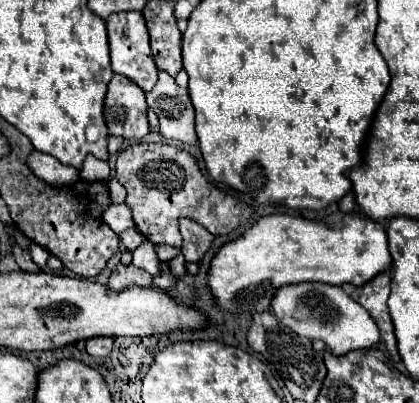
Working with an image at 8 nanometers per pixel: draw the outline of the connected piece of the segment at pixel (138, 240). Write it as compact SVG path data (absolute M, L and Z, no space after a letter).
M135 227L125 229L125 231L121 233L121 243L123 243L129 251L135 251L143 241L145 241L145 237L143 237Z

